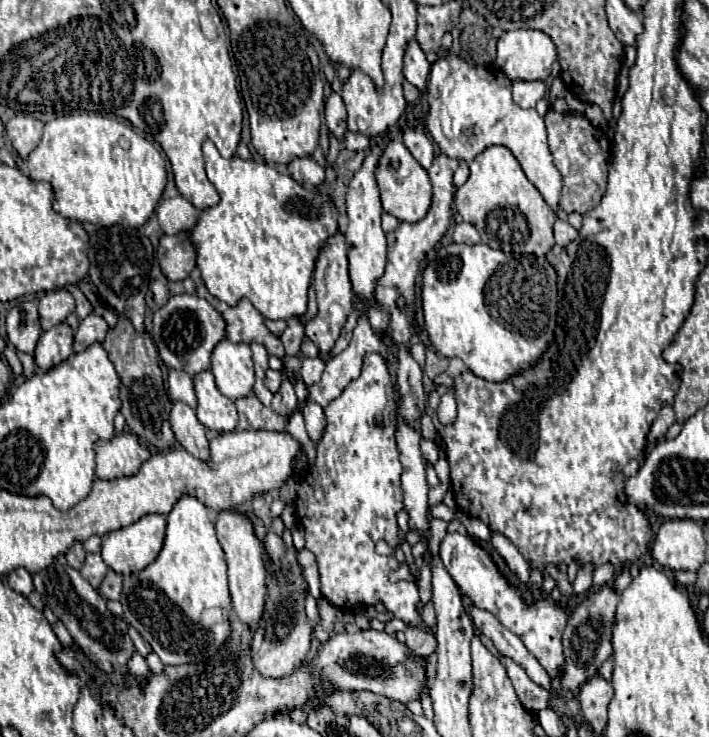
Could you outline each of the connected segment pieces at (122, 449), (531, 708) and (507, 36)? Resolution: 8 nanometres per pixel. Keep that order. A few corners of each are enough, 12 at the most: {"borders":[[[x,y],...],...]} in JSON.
{"borders":[[[136,434],[98,440],[96,476],[134,474],[150,458]],[[500,656],[510,682],[528,712],[548,708],[550,696],[542,692],[514,664]],[[540,30],[498,38],[496,64],[512,82],[546,80],[556,46]]]}

